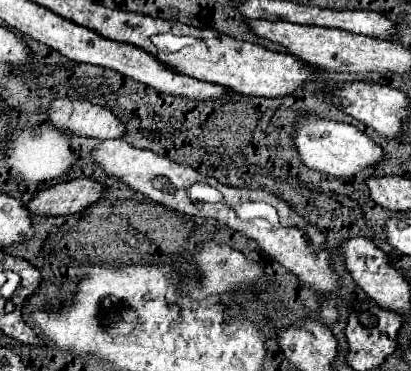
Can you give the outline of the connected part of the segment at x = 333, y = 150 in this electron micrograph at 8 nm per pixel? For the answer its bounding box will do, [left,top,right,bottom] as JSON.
[295,116,385,178]

